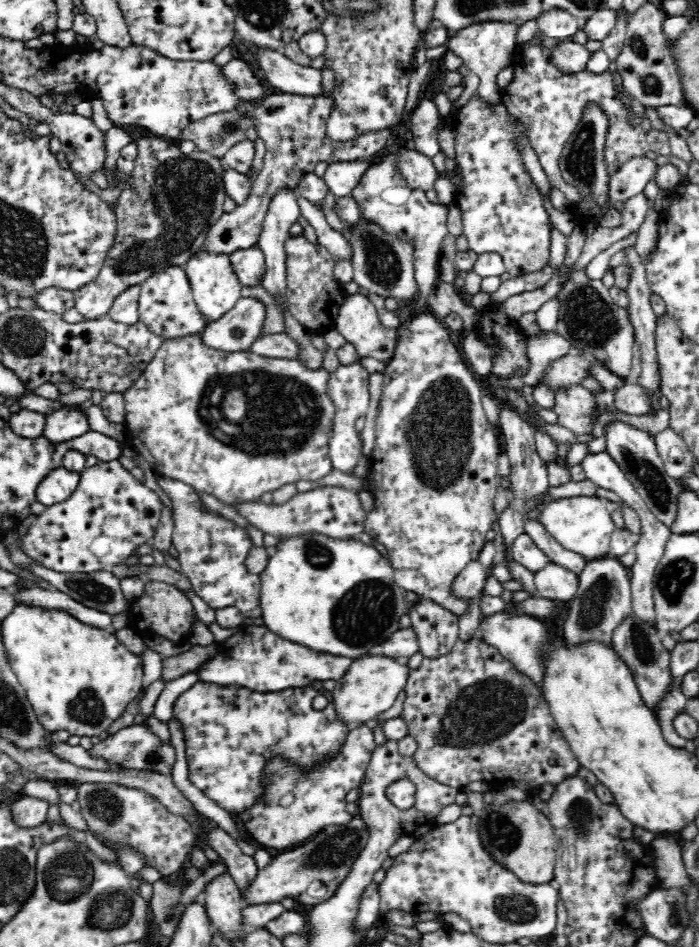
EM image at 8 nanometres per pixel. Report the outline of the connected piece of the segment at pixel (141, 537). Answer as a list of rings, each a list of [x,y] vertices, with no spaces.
[[[116,460],[98,461],[94,466],[85,468],[80,475],[78,487],[65,501],[46,507],[36,516],[28,528],[21,549],[36,563],[56,572],[96,572],[110,570],[112,566],[124,564],[136,552],[138,546],[150,543],[160,523],[162,504],[160,496],[148,486],[141,484],[136,477]]]

